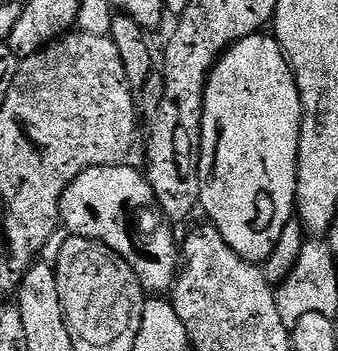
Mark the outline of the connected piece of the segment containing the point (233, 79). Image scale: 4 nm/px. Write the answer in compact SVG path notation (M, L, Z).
M260 32L251 34L245 40L234 42L216 62L211 69L211 75L207 77L205 88L205 100L203 101L203 123L201 124L201 144L199 145L199 206L207 213L206 221L221 232L225 244L233 248L245 259L246 262L262 264L273 252L277 239L281 236L281 228L292 221L295 214L295 185L297 184L297 156L299 155L299 129L301 128L301 98L297 92L297 84L293 72L289 68L283 49L274 36L268 36Z

